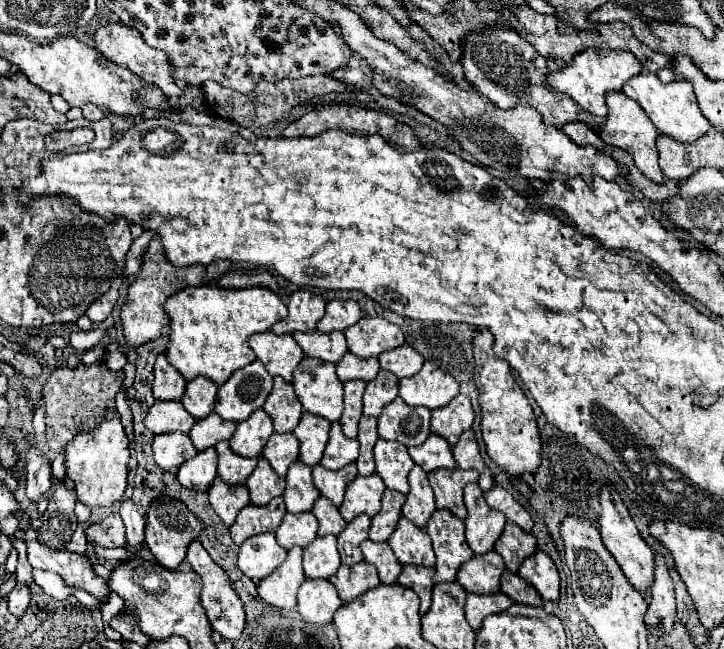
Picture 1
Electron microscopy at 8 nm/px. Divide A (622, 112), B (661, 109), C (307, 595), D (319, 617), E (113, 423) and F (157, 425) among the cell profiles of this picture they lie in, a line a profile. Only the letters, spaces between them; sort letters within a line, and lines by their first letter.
A
B
C D
E
F

